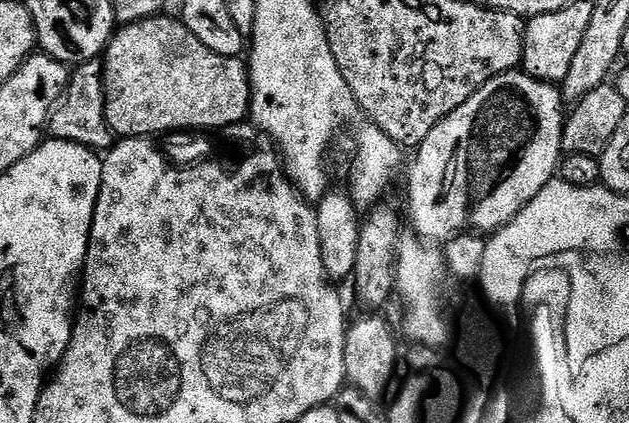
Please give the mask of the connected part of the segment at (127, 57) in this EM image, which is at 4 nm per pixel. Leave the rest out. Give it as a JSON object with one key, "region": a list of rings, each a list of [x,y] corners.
{"region":[[[144,21],[139,25],[126,25],[115,34],[110,41],[110,46],[104,52],[104,60],[106,59],[106,71],[104,70],[104,86],[106,89],[106,124],[109,125],[111,132],[115,136],[121,137],[126,141],[142,141],[145,140],[154,131],[166,131],[169,127],[215,127],[218,123],[234,123],[234,119],[242,119],[244,113],[250,111],[250,76],[248,67],[241,58],[225,59],[216,53],[212,53],[212,49],[208,49],[204,45],[200,45],[200,41],[192,32],[186,28],[186,24],[181,21],[175,21],[171,25],[170,31],[164,24],[158,22]]]}

